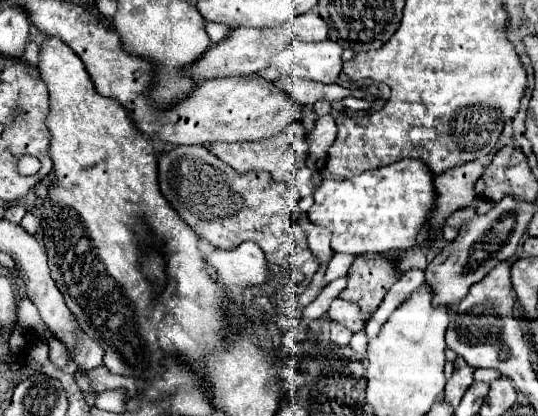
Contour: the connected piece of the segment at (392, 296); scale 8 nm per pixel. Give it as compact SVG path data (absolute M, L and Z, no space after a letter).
M412 268L398 278L398 282L388 290L382 304L378 306L378 310L366 324L368 338L374 338L378 334L378 328L382 328L382 324L388 320L388 316L394 312L394 308L398 308L398 304L402 304L402 300L406 300L406 296L410 292L420 288L420 284L424 284L424 272L420 268Z

